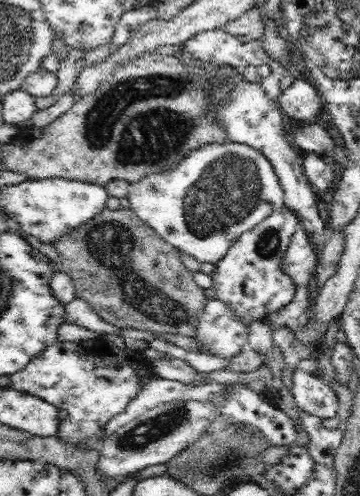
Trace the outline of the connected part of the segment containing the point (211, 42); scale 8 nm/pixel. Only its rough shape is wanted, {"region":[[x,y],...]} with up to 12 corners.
{"region":[[222,28],[180,49],[205,64],[244,70],[271,62],[261,40],[241,42]]}

